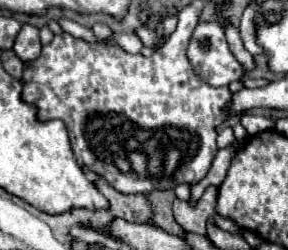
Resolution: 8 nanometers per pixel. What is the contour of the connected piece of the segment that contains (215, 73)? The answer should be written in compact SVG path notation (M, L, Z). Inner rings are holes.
M217 22L197 24L187 46L187 58L209 86L227 86L243 76L243 68L231 54L225 32Z

